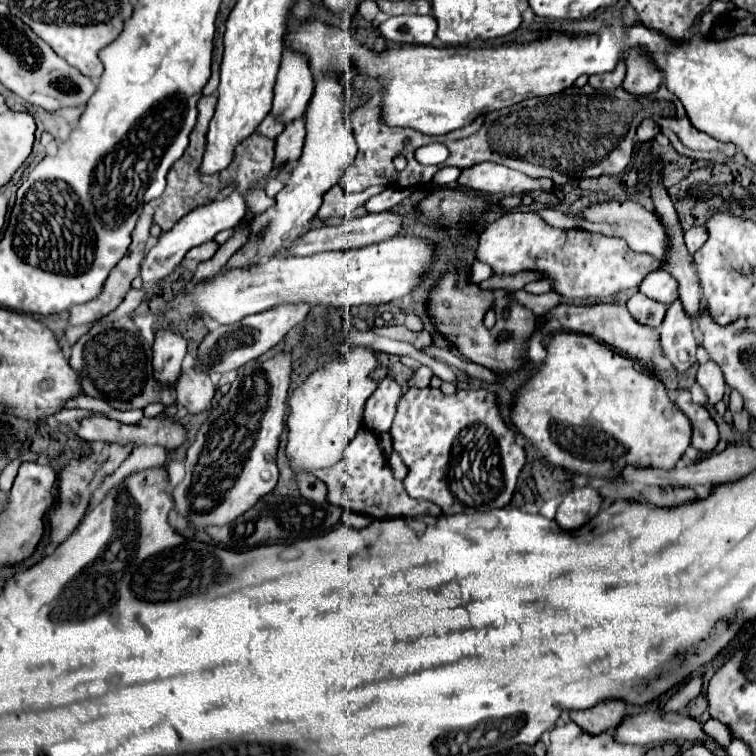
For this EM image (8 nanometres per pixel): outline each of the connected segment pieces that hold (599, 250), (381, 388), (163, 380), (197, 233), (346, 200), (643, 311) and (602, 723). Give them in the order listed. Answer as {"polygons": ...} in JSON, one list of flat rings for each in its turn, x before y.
{"polygons":[[[507,212,485,230,477,232,475,260,489,264,493,274,539,272,553,282,551,290,567,300,607,298,621,290,637,288,641,280,661,268,661,262,649,254,633,252,625,240,609,238,587,230,557,230,533,212]],[[385,378,365,404,363,424,367,428,373,428,379,434,389,432,393,416,395,416,397,398,401,398,401,388,397,386,397,382]],[[171,330,157,332,153,344,153,376,161,386,175,386,177,378,181,376,181,362,185,354,187,342,179,334]],[[231,192,227,198,219,198,207,206,201,206,201,208,195,208,193,212,189,212,187,216,183,216,171,230,163,232,157,240,157,244,147,252,143,264,141,264,141,280,143,282,159,282,163,280,165,276,169,276,179,264,181,260,185,258,185,254,193,248,193,246,199,246,203,242,209,242,215,238,217,232,221,230,229,230,229,228,235,228,241,218,245,216,247,208,245,208,245,200,243,196,239,196,239,192]],[[339,184,333,186,325,196,323,196,323,204,317,212,317,218,321,220,327,220,327,218,345,218,345,216,351,216,351,212,355,212,359,206,363,206,371,196,383,192,385,188,383,186,373,186,373,188,367,188,359,194,349,194,345,192]],[[635,292,629,302,627,302,627,310,629,314,639,322,639,324,645,324,645,326,651,326,651,328,657,328,663,318,665,318,665,312,667,312,667,306,665,304,657,304,655,300,649,300,645,294,641,292]],[[609,698,609,700,595,704,589,710,571,710,569,716,575,724,585,728,587,732,597,734,597,732,603,732,603,730,613,730,619,724,619,720,623,720,625,702]]]}

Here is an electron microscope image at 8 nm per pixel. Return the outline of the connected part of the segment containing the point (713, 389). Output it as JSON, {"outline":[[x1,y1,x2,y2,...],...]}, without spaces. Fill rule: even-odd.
{"outline":[[711,360,707,364,701,364,697,370,697,382,705,388,709,396,709,404,717,404,725,396,725,386,723,386,723,372,717,364]]}

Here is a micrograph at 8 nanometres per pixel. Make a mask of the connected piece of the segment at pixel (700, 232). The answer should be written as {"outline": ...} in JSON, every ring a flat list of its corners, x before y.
{"outline":[[695,226,689,232,685,232,685,244,689,244,689,252,693,254,695,250,699,250,703,246,703,242,707,240,707,232,703,226]]}

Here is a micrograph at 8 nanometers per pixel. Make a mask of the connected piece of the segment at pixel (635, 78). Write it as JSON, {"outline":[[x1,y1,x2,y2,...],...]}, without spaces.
{"outline":[[629,56,627,76,623,80,625,92,631,92,635,96,647,96,657,92,661,82,663,82,661,72,657,72,657,68,653,68,653,64,645,60,645,56]]}

